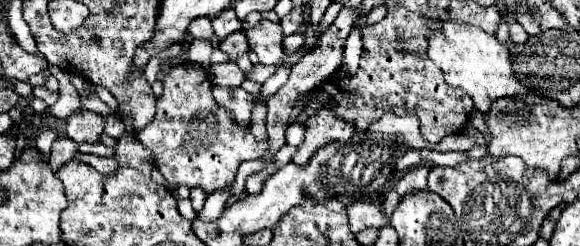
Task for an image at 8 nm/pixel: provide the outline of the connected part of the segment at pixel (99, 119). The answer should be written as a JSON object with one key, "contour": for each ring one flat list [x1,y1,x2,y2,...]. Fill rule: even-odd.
{"contour":[[77,110,67,118,65,134,77,144,97,142,99,134,103,132,103,126,105,126,105,116,99,116,89,110]]}

